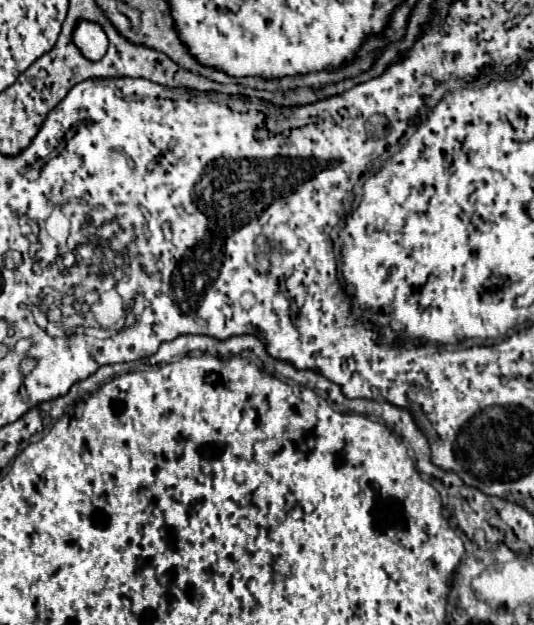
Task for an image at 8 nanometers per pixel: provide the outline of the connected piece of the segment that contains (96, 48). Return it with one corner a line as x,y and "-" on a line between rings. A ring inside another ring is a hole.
80,19
72,33
72,43
80,49
80,53
90,61
100,61
108,51
108,37
100,23
92,23
90,19

